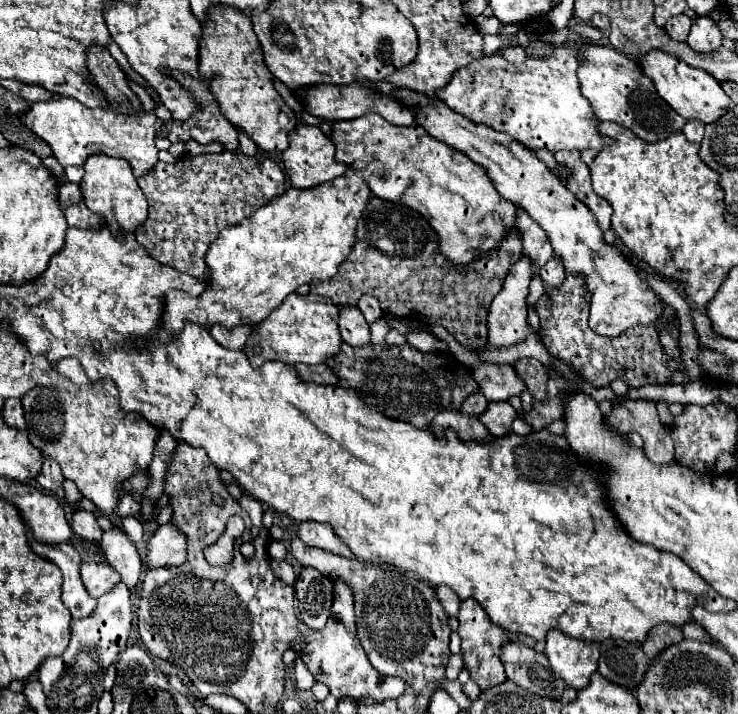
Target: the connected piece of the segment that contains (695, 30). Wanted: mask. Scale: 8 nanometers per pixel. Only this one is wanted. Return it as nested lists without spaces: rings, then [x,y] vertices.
[[[702,15],[702,17],[698,17],[694,21],[686,43],[694,51],[710,53],[710,51],[714,51],[714,49],[718,49],[722,45],[722,33],[720,33],[718,25],[708,15]]]

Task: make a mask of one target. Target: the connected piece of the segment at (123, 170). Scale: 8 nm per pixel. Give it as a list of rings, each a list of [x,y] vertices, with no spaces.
[[[98,155],[98,157],[90,157],[84,169],[86,169],[86,175],[80,185],[82,185],[82,193],[88,209],[98,213],[116,237],[120,237],[120,233],[134,233],[136,225],[142,225],[146,221],[148,203],[142,189],[136,183],[136,177],[132,175],[128,161]]]

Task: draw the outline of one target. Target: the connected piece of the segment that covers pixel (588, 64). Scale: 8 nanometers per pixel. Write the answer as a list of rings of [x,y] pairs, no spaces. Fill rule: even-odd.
[[[582,45],[580,47],[580,69],[578,79],[582,87],[582,95],[590,101],[596,117],[600,121],[618,123],[630,131],[634,131],[640,139],[648,143],[656,143],[676,135],[686,125],[686,119],[680,117],[662,97],[656,93],[652,79],[648,79],[638,61],[616,53],[612,47],[604,45]]]

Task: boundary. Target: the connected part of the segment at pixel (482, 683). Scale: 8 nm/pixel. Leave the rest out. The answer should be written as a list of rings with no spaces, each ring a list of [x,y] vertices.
[[[466,599],[460,603],[460,611],[458,611],[458,621],[460,621],[460,637],[462,637],[462,657],[464,657],[464,665],[466,669],[470,671],[470,677],[472,681],[478,683],[478,687],[482,691],[488,691],[500,683],[506,681],[506,673],[504,673],[504,667],[502,667],[502,661],[500,661],[500,647],[502,643],[506,641],[512,641],[512,639],[520,639],[522,643],[526,645],[534,645],[530,637],[524,637],[524,635],[514,635],[498,625],[492,625],[492,621],[488,619],[488,615],[484,613],[484,609],[478,605],[476,599]]]

